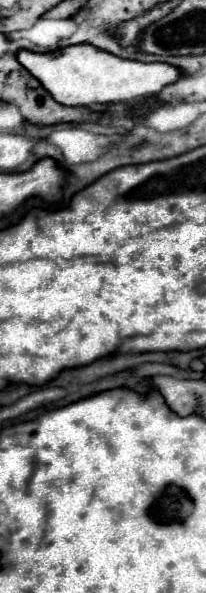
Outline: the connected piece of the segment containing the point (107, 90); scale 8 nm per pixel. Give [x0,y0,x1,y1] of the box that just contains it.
[18,45,180,105]

